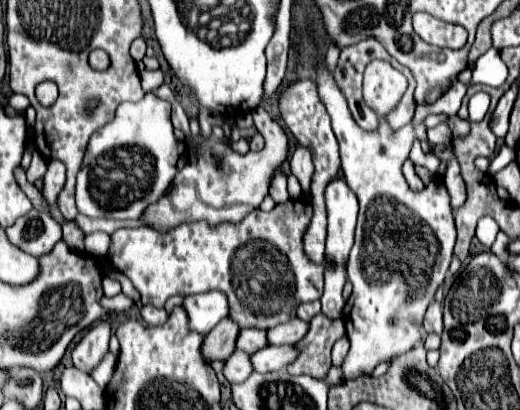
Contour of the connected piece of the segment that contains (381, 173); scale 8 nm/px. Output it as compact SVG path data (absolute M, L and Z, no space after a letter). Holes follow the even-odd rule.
M325 58L317 60L317 88L319 98L325 104L331 122L333 132L341 146L341 170L345 176L345 182L359 198L359 220L357 220L357 232L355 232L355 246L349 254L347 262L347 276L353 284L353 294L346 303L344 309L345 328L347 336L351 340L349 354L341 366L345 380L355 380L359 376L371 374L379 362L391 360L395 356L401 356L409 352L413 346L421 340L421 322L425 316L427 306L433 302L433 296L437 288L443 284L445 272L449 268L453 248L455 248L455 222L453 222L453 210L449 206L449 194L445 190L443 182L429 182L423 192L413 192L401 172L403 160L409 158L409 150L415 140L427 142L432 150L435 146L427 139L425 124L407 126L397 132L391 132L389 126L381 124L377 132L365 132L357 126L353 118L349 118L349 106L345 100L345 94L337 88L335 78L327 70ZM409 268L421 268L421 286L413 282L413 274Z

